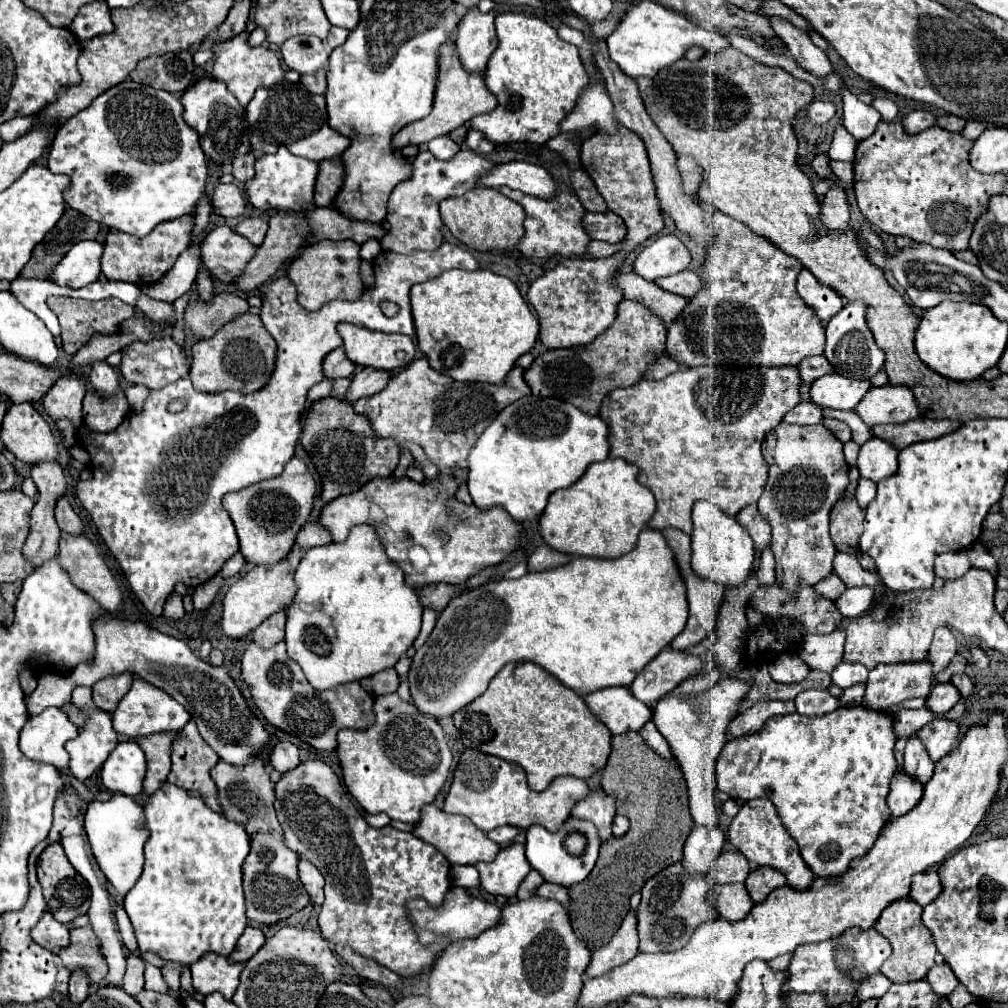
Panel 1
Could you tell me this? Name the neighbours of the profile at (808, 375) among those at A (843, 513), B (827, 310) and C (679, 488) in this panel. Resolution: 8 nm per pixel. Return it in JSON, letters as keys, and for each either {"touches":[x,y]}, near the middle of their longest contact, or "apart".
{"A":"apart","B":"apart","C":{"touches":[799,374]}}

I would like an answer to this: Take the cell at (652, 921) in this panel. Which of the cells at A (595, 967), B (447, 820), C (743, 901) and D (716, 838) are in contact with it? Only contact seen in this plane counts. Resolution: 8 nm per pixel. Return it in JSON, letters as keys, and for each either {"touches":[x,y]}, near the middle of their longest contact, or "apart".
{"A":{"touches":[637,931]},"B":"apart","C":{"touches":[710,903]},"D":{"touches":[688,873]}}

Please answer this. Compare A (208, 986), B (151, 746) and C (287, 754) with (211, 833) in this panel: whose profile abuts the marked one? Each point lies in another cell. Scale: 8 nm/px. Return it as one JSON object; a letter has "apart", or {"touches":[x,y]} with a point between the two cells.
{"A":{"touches":[208,953]},"B":{"touches":[158,789]},"C":"apart"}

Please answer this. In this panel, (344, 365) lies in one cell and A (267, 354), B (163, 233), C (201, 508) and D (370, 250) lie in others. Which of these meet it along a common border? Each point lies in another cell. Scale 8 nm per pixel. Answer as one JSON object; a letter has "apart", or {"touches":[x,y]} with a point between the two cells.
{"A":"apart","B":"apart","C":{"touches":[325,357]},"D":"apart"}

